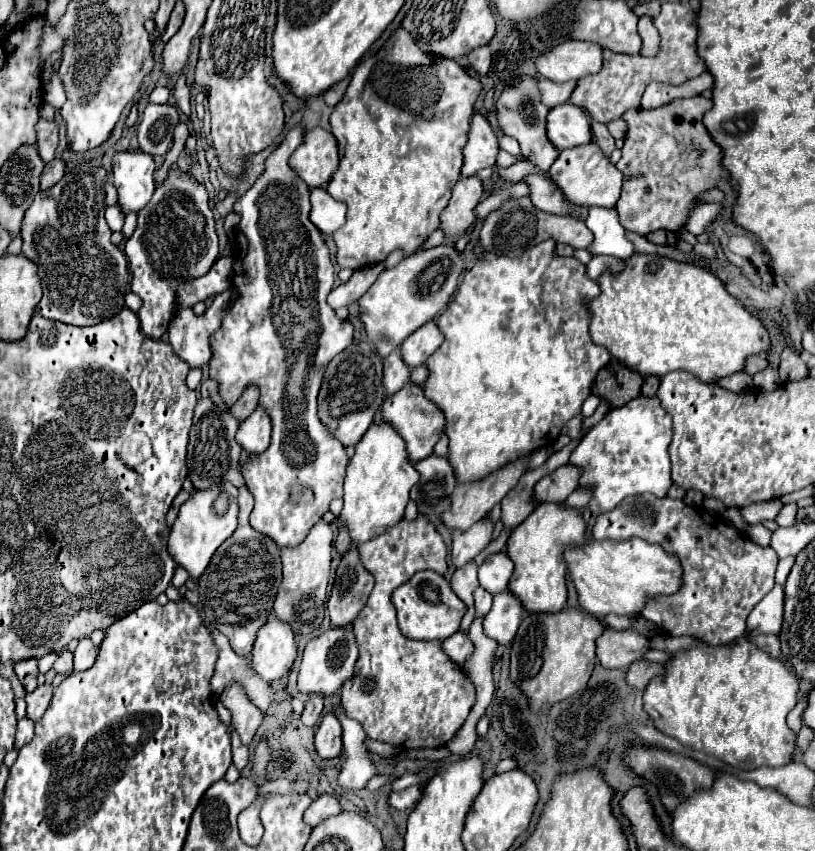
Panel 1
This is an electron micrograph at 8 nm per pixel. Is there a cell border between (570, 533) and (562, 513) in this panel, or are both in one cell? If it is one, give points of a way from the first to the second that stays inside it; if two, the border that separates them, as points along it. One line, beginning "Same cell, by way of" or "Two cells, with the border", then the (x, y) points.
Same cell, by way of (570, 528)

